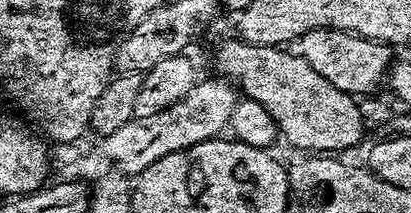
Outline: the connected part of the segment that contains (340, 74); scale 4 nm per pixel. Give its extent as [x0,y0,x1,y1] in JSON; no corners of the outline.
[299,30,395,96]

